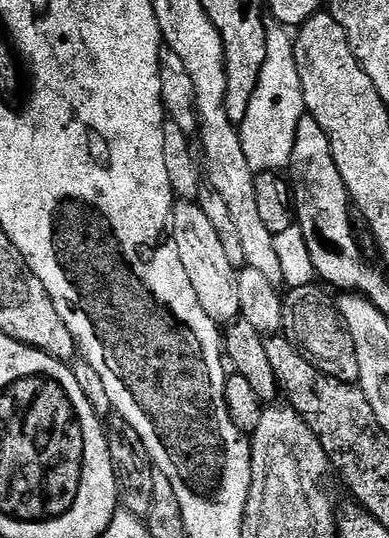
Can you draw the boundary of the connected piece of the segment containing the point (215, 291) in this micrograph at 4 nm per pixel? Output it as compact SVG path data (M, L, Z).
M176 201L175 210L171 213L171 236L177 244L177 252L181 252L181 264L185 264L185 272L193 283L193 292L197 292L201 308L205 308L205 316L212 318L216 324L230 324L236 321L240 317L241 308L235 279L237 266L225 254L225 247L221 244L212 221L205 216L198 201Z

